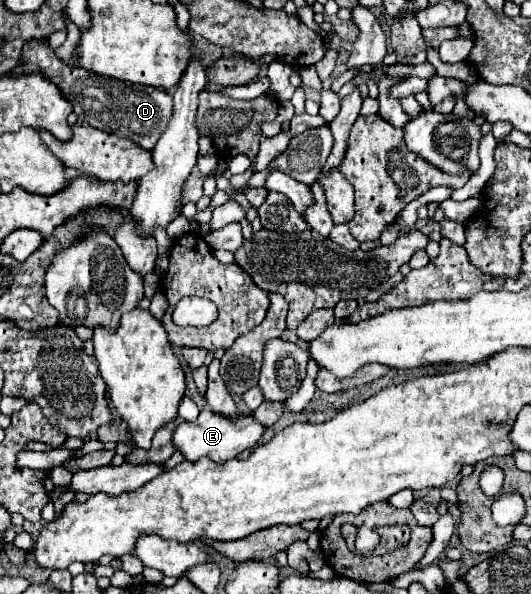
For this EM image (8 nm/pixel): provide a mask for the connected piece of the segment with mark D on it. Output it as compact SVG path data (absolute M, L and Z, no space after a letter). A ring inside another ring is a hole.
M31 39L29 43L25 43L21 61L43 67L45 79L55 83L63 91L65 99L73 105L75 113L83 115L89 121L89 125L107 133L115 133L119 137L135 139L141 143L141 147L153 149L159 135L165 131L171 119L171 95L167 91L123 83L117 79L107 79L107 77L89 73L87 69L71 69L65 63L61 63L61 59L49 47L47 39ZM49 71L59 71L59 73L49 73Z

